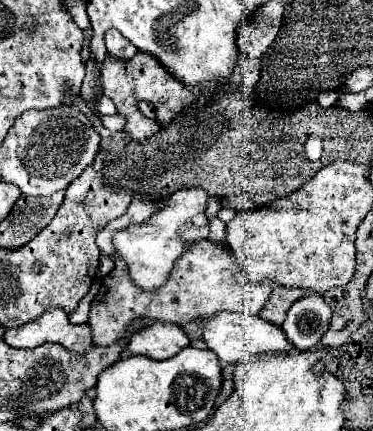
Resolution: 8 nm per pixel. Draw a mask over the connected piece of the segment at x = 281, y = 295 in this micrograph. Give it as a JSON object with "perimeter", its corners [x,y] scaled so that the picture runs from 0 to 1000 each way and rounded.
{"perimeter":[[[740,666],[713,703],[713,712],[697,724],[694,733],[727,749],[753,756],[767,738],[767,726],[788,698],[815,689],[815,675],[799,671],[767,671],[767,666]]]}

